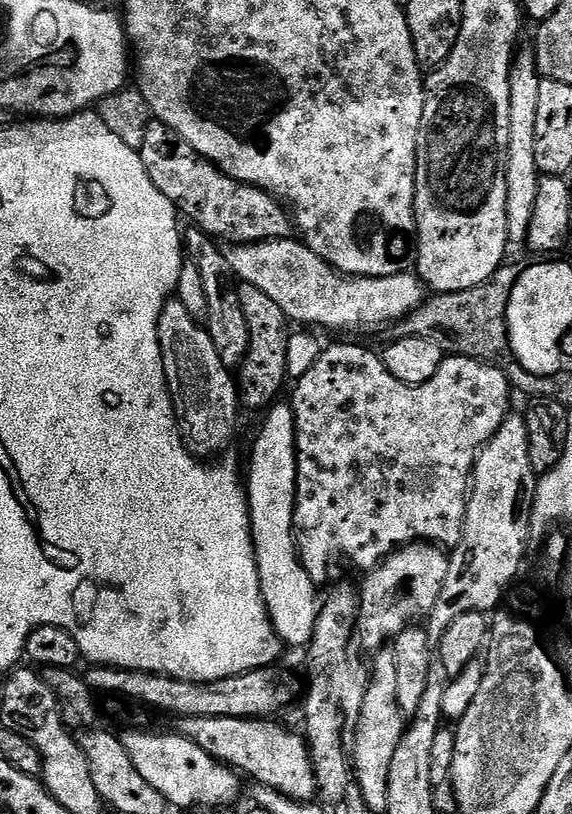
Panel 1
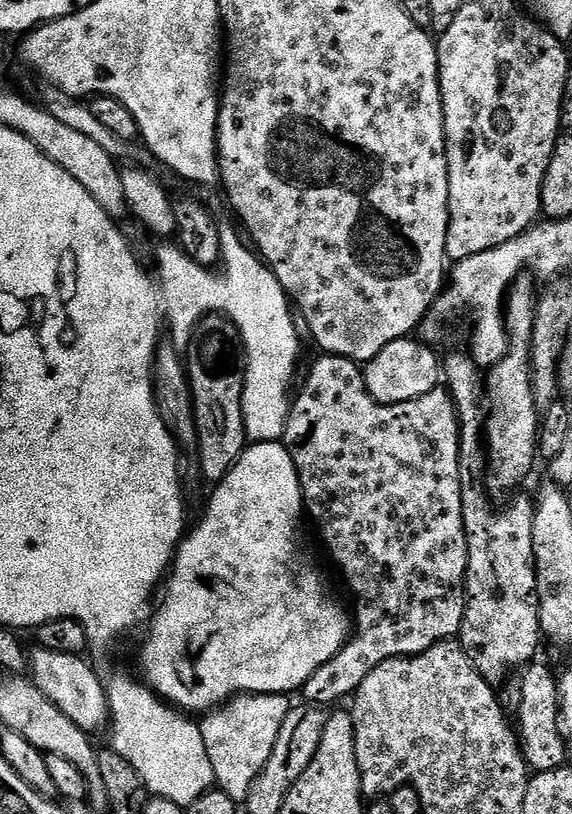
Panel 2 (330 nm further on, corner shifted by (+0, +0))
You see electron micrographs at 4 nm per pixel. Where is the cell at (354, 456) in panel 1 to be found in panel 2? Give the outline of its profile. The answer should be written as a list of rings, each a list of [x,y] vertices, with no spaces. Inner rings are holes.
[[[317,355],[316,365],[308,372],[308,381],[300,392],[300,397],[293,399],[288,414],[288,425],[282,434],[283,443],[296,463],[300,475],[300,485],[304,491],[304,506],[309,517],[316,519],[320,527],[320,536],[328,547],[334,563],[340,567],[344,580],[350,591],[356,595],[356,612],[354,608],[354,635],[341,648],[339,654],[330,658],[317,672],[304,683],[302,695],[312,706],[329,706],[339,700],[351,697],[362,686],[366,674],[382,662],[399,656],[417,656],[430,650],[436,644],[451,641],[459,637],[462,618],[466,610],[466,574],[468,573],[468,539],[464,529],[464,507],[462,490],[464,485],[460,475],[460,417],[456,415],[456,403],[443,387],[435,388],[422,398],[402,402],[401,404],[380,404],[368,392],[361,365],[346,356]]]

